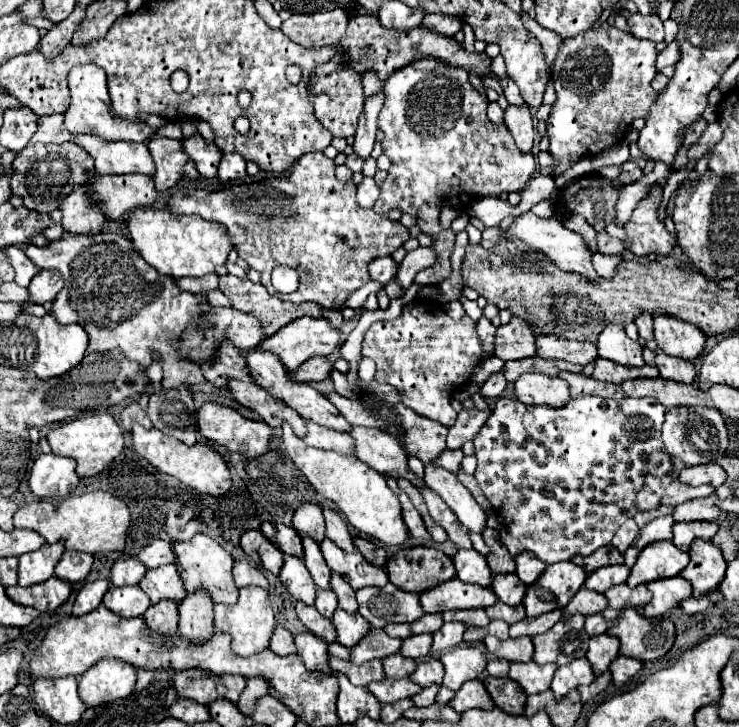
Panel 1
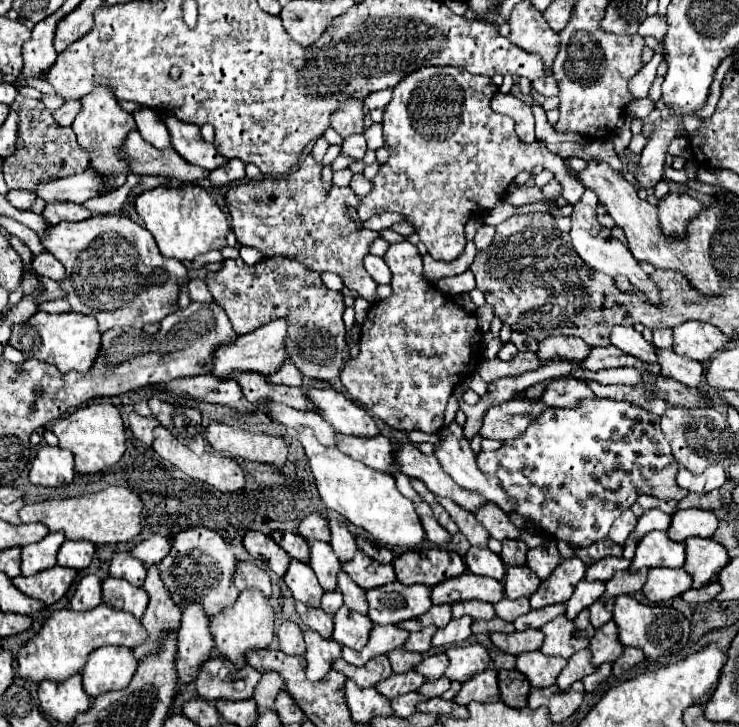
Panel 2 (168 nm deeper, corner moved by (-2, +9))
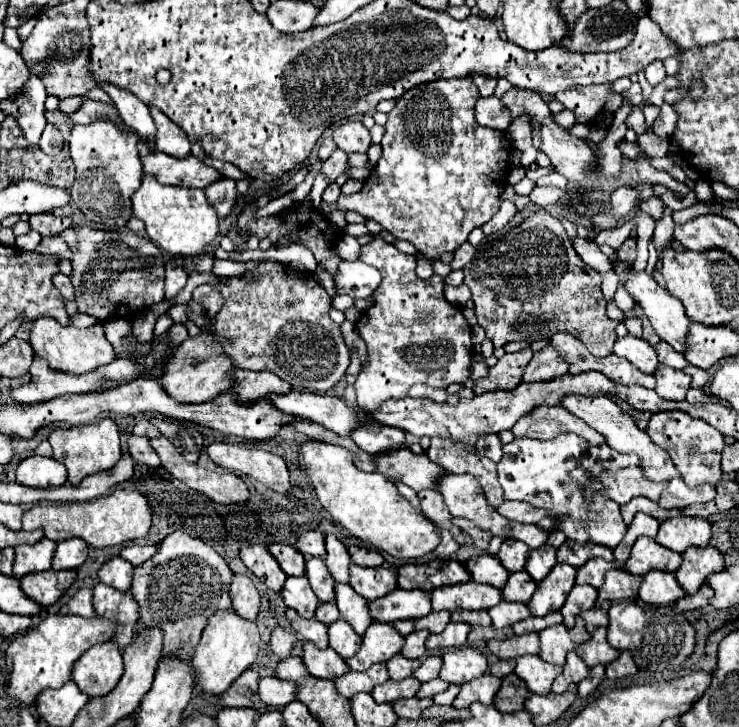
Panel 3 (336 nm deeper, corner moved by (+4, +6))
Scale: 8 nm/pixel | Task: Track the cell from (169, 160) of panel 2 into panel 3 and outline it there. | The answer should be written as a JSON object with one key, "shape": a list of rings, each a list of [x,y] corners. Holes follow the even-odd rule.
{"shape":[[[138,141],[138,151],[142,159],[144,173],[152,173],[162,185],[178,185],[178,187],[206,187],[212,181],[220,179],[220,173],[214,167],[204,165],[196,157],[188,157],[188,161],[176,161],[166,153],[150,151],[144,141]]]}

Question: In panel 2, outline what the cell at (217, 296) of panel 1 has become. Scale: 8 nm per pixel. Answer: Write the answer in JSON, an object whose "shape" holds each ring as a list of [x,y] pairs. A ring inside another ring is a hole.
{"shape":[[[190,280],[188,284],[188,296],[190,296],[190,302],[212,302],[212,294],[208,292],[204,280]]]}

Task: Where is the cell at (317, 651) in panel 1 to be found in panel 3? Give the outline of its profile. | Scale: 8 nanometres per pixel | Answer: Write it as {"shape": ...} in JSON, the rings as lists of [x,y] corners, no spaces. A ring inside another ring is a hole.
{"shape":[[[308,641],[304,643],[302,661],[304,661],[308,673],[312,677],[320,677],[320,679],[334,679],[334,677],[340,677],[348,671],[346,661],[334,649],[328,647],[322,651]]]}

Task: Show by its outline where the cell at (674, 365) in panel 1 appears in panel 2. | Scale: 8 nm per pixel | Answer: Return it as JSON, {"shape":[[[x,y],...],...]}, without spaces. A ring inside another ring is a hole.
{"shape":[[[656,350],[656,354],[658,354],[658,364],[662,366],[660,376],[672,378],[686,386],[700,384],[700,380],[702,380],[702,364],[700,362],[678,356],[674,350]]]}

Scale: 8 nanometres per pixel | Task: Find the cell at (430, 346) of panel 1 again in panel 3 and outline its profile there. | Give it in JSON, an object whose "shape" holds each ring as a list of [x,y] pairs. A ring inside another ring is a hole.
{"shape":[[[374,237],[372,243],[362,247],[360,261],[374,265],[382,273],[382,283],[374,291],[374,305],[368,311],[364,311],[356,323],[356,331],[364,339],[366,355],[368,355],[366,367],[356,377],[354,383],[357,405],[368,413],[374,413],[388,399],[408,397],[408,391],[414,383],[426,383],[436,389],[446,389],[452,383],[468,381],[470,363],[472,363],[472,331],[462,315],[462,309],[446,301],[442,293],[444,279],[440,275],[432,275],[430,279],[418,279],[416,257],[398,251],[382,237]]]}

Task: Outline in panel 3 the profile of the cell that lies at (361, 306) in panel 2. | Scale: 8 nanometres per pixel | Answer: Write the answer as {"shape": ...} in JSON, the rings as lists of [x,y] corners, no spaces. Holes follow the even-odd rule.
{"shape":[[[344,261],[334,281],[340,295],[350,295],[352,299],[366,299],[378,289],[382,275],[376,271],[376,267],[370,267],[364,261]]]}

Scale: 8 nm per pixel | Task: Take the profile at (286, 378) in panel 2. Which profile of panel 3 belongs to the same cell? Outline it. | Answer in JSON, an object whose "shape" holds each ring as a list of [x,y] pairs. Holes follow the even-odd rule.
{"shape":[[[238,371],[236,379],[240,381],[236,381],[232,391],[246,403],[262,399],[266,393],[288,393],[292,389],[288,381],[280,379],[272,371]]]}

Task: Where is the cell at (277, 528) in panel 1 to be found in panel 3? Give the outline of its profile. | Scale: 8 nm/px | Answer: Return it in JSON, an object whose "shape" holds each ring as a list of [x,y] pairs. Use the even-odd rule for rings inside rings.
{"shape":[[[272,543],[268,549],[278,559],[286,575],[304,575],[304,557],[296,547],[284,543]]]}

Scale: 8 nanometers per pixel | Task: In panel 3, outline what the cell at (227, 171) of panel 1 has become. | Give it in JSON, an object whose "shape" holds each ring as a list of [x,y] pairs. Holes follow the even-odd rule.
{"shape":[[[222,177],[218,181],[214,181],[212,185],[208,185],[208,189],[204,189],[208,203],[214,207],[214,211],[220,217],[226,217],[232,211],[232,205],[236,203],[236,181]]]}

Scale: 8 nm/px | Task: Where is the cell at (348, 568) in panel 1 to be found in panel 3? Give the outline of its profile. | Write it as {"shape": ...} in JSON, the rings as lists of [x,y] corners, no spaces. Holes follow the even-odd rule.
{"shape":[[[356,563],[350,565],[350,585],[352,589],[368,601],[384,597],[392,589],[396,589],[396,571],[386,567],[360,567]]]}

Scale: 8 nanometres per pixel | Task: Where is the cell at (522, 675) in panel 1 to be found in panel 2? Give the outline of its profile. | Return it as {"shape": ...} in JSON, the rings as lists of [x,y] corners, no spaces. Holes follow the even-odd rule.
{"shape":[[[540,650],[538,652],[522,652],[516,656],[516,668],[530,680],[534,688],[546,688],[556,684],[556,678],[560,670],[566,666],[566,660],[554,658],[554,656],[544,656]]]}

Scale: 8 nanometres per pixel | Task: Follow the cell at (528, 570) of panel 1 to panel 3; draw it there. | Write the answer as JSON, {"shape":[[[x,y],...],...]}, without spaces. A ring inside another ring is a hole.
{"shape":[[[542,545],[540,549],[534,549],[528,557],[526,571],[534,581],[542,581],[546,573],[556,565],[556,549],[552,545]]]}

